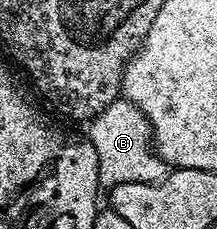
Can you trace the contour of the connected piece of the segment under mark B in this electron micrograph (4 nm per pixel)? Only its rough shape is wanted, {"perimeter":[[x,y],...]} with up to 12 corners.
{"perimeter":[[116,99],[86,135],[105,188],[158,183],[170,168],[136,104]]}

